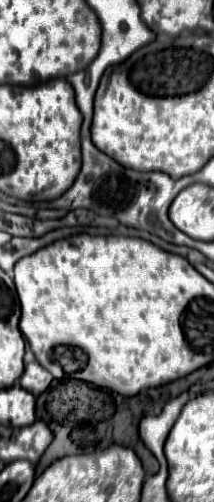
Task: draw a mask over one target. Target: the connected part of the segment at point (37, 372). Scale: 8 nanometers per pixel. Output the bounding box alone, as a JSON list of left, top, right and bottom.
[20,361,52,397]

